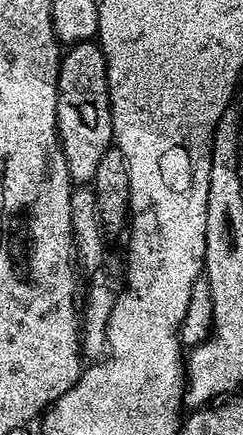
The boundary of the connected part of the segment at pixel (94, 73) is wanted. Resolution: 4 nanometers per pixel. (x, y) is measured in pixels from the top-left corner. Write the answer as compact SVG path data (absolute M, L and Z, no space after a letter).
M88 40L68 45L60 57L57 120L59 142L65 152L72 183L90 183L95 177L101 158L113 146L107 61L98 41Z

